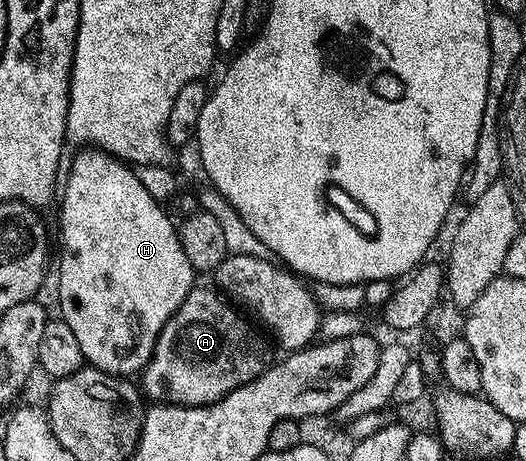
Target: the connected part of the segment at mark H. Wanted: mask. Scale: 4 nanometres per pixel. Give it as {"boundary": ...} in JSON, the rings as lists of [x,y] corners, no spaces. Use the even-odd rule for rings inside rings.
{"boundary":[[[85,147],[80,150],[81,153],[69,165],[69,178],[64,178],[63,189],[65,185],[65,198],[61,201],[61,245],[63,251],[57,269],[57,301],[59,303],[59,317],[64,320],[75,335],[76,342],[79,345],[79,351],[82,352],[84,360],[92,367],[104,373],[111,374],[113,377],[132,378],[140,374],[145,368],[146,363],[151,359],[155,343],[171,315],[187,299],[187,295],[195,287],[195,270],[191,263],[187,263],[187,255],[183,255],[181,239],[178,226],[173,225],[173,221],[160,209],[162,207],[159,201],[152,197],[143,187],[143,183],[137,178],[136,172],[126,162],[119,161],[112,157],[110,153],[104,153],[102,149],[96,147]]]}

